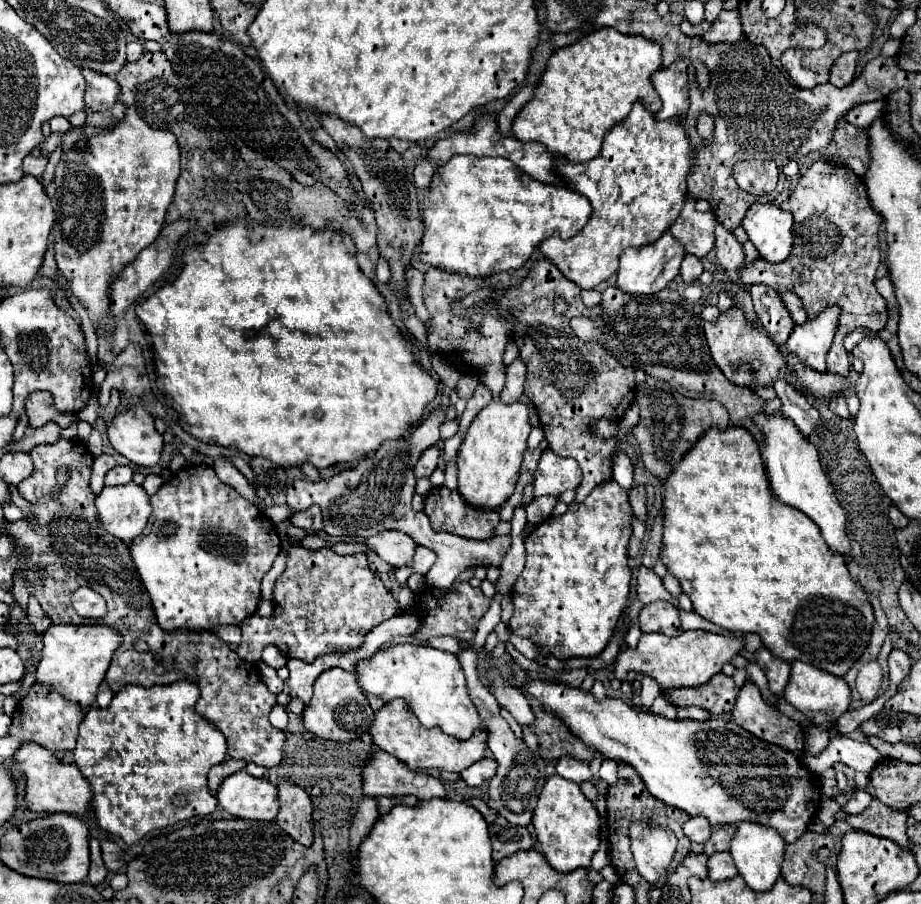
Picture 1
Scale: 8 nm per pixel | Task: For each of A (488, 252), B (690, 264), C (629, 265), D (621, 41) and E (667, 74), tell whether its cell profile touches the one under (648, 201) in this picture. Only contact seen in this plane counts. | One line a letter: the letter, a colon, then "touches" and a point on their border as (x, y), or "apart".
A: touches (583, 226)
B: apart
C: touches (639, 246)
D: touches (605, 134)
E: touches (666, 119)

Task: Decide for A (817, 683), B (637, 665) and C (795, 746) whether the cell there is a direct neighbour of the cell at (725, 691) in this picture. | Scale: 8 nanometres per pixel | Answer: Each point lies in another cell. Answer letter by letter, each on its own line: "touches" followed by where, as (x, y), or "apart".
A: apart
B: touches (692, 687)
C: touches (734, 702)

